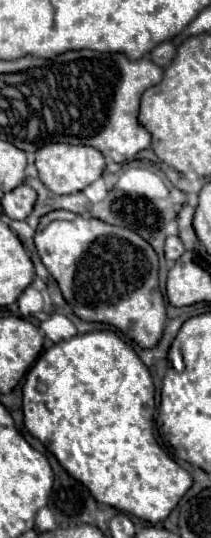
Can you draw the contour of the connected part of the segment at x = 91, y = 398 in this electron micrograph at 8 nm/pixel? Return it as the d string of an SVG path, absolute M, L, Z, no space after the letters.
M112 330L76 334L48 348L30 368L24 382L24 426L58 462L82 482L100 504L134 514L148 522L162 522L192 486L192 476L176 464L154 440L154 384L138 354Z

